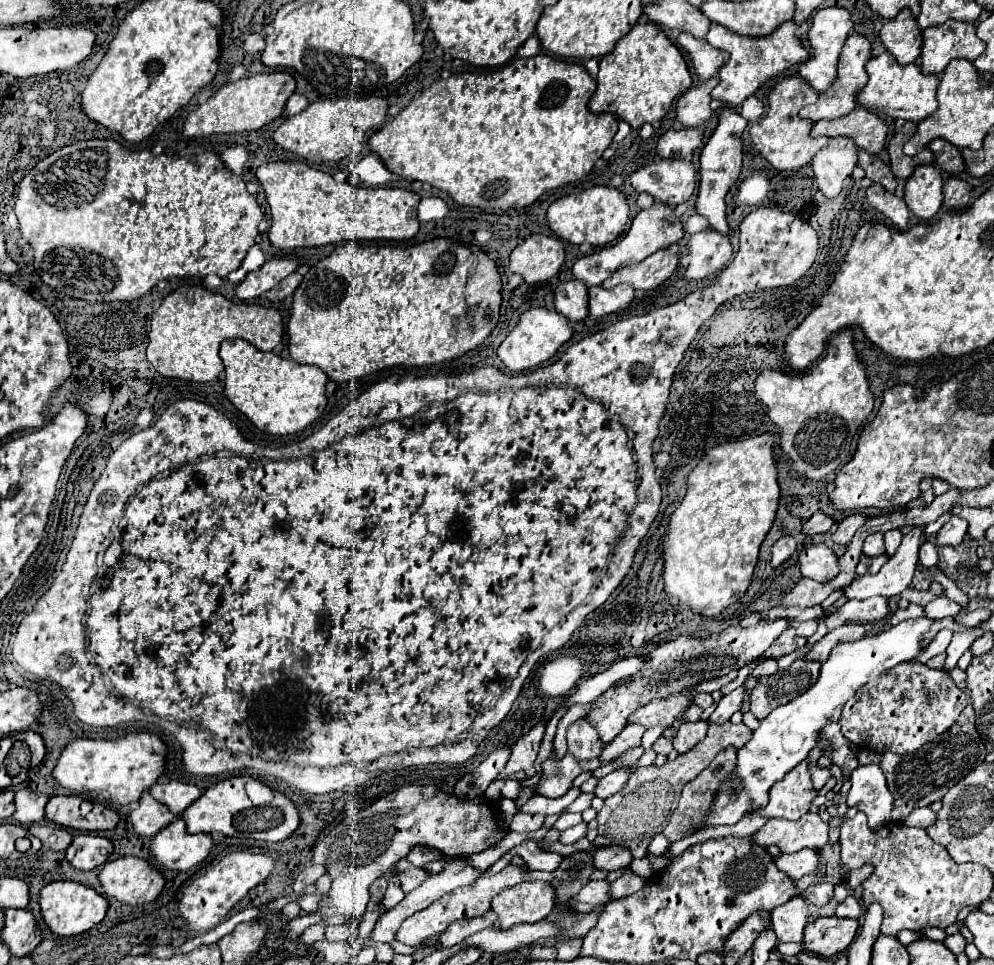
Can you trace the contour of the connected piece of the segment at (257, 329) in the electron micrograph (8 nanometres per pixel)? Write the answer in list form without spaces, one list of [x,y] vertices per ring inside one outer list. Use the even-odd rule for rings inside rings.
[[[181,286],[167,294],[151,316],[147,360],[165,378],[211,382],[223,372],[219,344],[225,338],[243,338],[255,348],[269,352],[283,338],[281,314],[257,304],[235,304],[201,286]]]

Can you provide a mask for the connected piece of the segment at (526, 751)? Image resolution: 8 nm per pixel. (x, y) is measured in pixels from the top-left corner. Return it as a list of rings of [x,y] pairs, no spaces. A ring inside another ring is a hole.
[[[539,722],[537,726],[533,726],[525,736],[521,736],[513,746],[511,746],[511,756],[509,762],[505,766],[505,770],[495,778],[501,780],[505,776],[517,774],[517,772],[525,772],[529,778],[535,776],[535,758],[539,752],[539,744],[543,740],[545,734],[545,724]]]

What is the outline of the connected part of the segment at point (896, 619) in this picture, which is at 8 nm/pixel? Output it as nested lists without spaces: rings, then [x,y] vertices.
[[[909,604],[909,608],[905,608],[905,610],[901,610],[901,608],[899,608],[899,610],[891,616],[891,626],[899,624],[899,622],[903,622],[903,620],[919,618],[919,616],[923,616],[923,608],[921,608],[919,604]]]

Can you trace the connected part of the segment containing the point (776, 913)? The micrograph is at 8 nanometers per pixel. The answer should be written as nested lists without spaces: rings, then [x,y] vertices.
[[[801,896],[791,898],[787,904],[771,912],[773,930],[779,942],[799,942],[803,940],[803,928],[807,924],[807,904]]]

